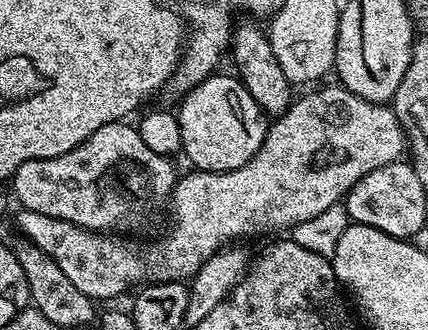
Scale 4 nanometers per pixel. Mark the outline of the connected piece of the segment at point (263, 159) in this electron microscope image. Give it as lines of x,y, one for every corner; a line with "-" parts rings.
335,86
336,88
320,88
308,90
305,96
297,95
293,99
292,104
285,112
280,113
268,125
268,133
264,136
262,146
254,154
254,158
250,158
250,162
246,162
246,166
242,166
238,170
230,170
229,172
201,172
199,170
188,170
188,173
181,175
174,187
172,187
172,195
170,197
170,209
172,208
172,221
168,224
168,233
165,234
164,240
156,240
149,248
135,248
132,244
127,244
124,240
112,240
111,235
102,232
92,232
88,228
79,228
70,222
66,222
62,218
50,218
46,214
38,214
27,210
17,211
16,224
20,227
19,235
33,243
38,250
48,254
50,258
58,264
59,269
67,275
78,290
82,290
83,294
89,296
93,302
100,300
112,300
115,296
120,296
127,290
131,284
135,286
143,285
145,282
159,282
161,280
179,280
181,282
191,281
197,270
202,267
212,255
222,248
235,245
237,242
244,242
247,236
256,236
259,232
276,232
279,228
295,229
297,226
308,226
311,220
319,218
323,212
328,212
336,203
343,201
348,195
348,191
359,182
366,174
370,174
370,170
378,170
387,164
395,164
405,155
406,141
404,132
398,126
396,115
393,114
388,104
375,104
369,100
358,98
358,94
354,94
349,88
343,86

